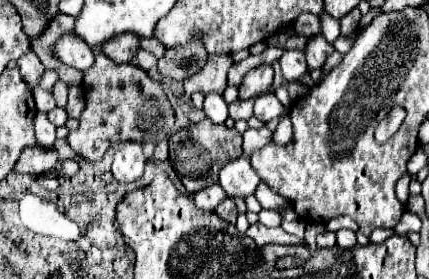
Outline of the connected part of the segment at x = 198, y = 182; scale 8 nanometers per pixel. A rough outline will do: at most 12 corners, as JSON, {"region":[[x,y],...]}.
{"region":[[211,120],[169,138],[189,194],[241,156],[241,134]]}

